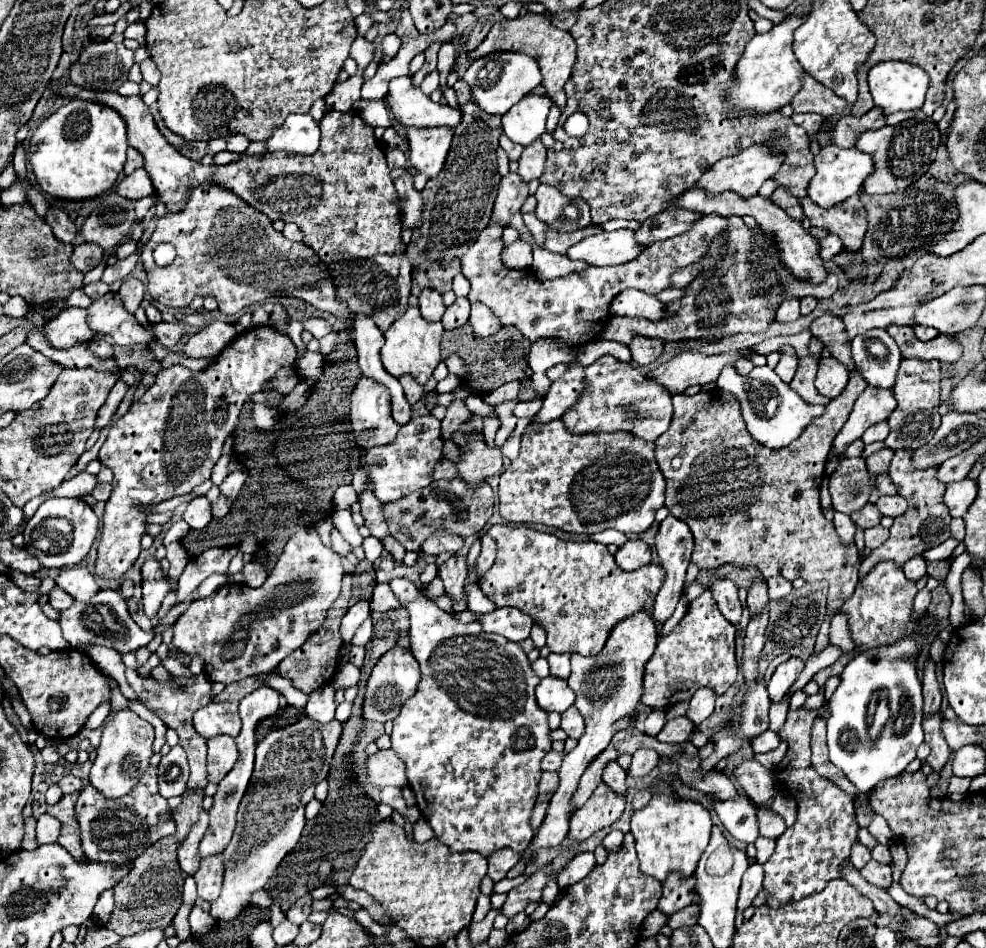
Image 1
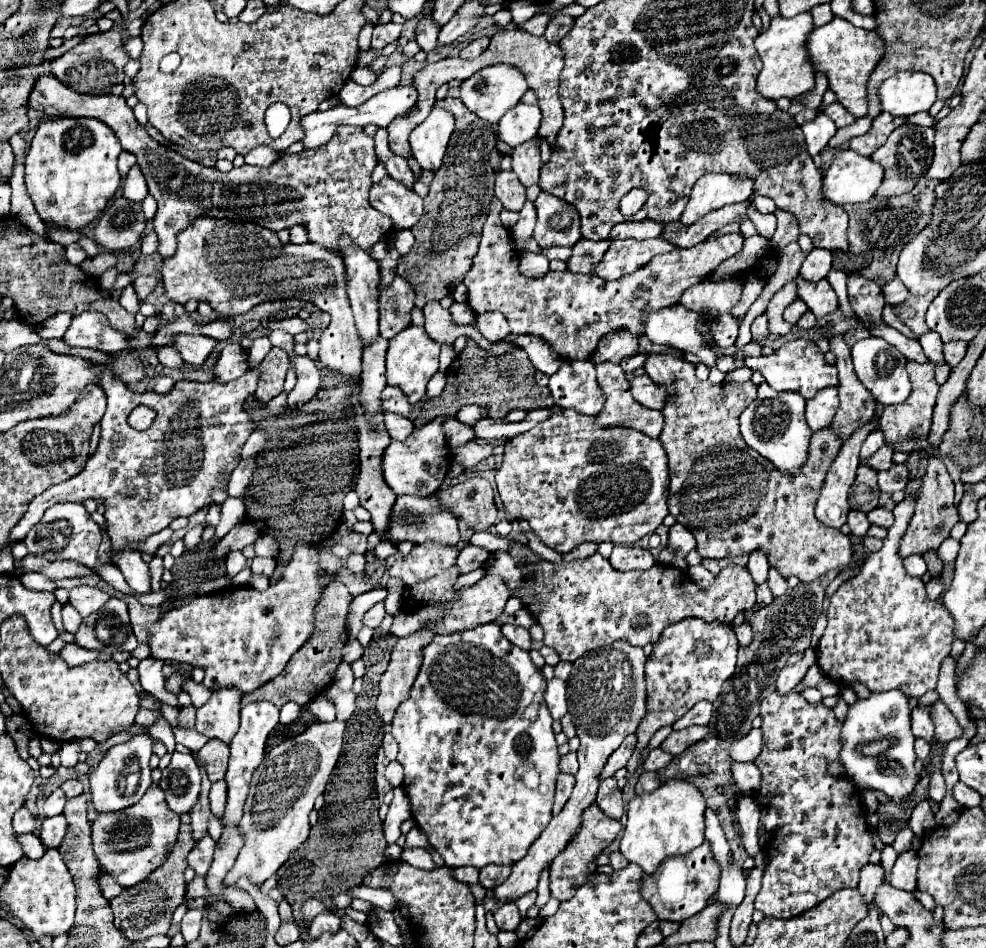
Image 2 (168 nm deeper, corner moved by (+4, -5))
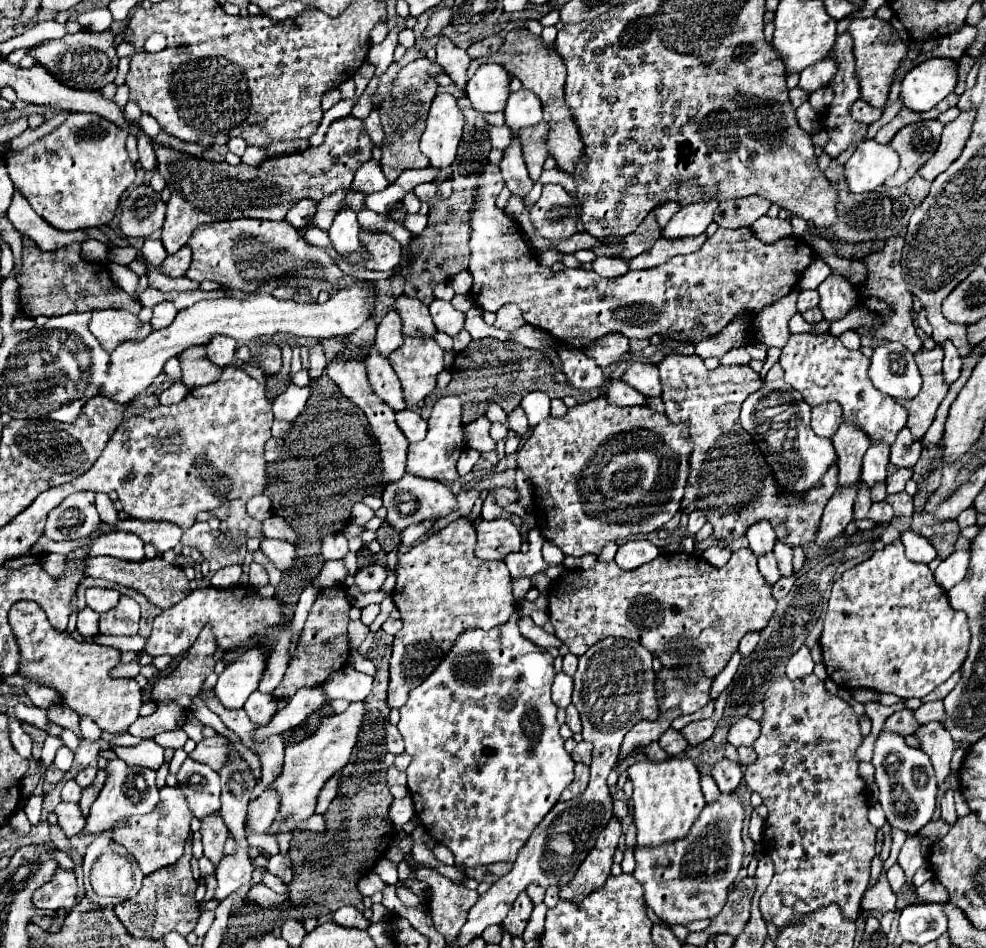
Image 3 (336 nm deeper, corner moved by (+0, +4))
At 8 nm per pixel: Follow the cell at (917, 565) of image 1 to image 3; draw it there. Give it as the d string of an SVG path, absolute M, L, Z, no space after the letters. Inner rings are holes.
M904 531L902 535L902 543L906 547L906 555L910 561L916 561L916 563L930 563L934 557L936 557L936 551L934 547L918 533L912 533L912 531Z

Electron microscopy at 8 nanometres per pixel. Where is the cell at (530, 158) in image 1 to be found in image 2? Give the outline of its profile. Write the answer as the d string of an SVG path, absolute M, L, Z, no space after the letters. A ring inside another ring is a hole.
M536 136L534 140L528 140L520 146L516 146L510 154L512 158L512 170L518 174L520 182L524 186L538 184L540 178L540 138Z

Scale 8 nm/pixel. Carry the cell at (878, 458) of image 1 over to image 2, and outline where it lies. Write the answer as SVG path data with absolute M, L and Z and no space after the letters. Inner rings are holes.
M894 464L890 470L882 470L878 472L878 484L880 490L886 494L892 494L896 490L904 490L908 484L910 476L908 476L908 468L904 464Z

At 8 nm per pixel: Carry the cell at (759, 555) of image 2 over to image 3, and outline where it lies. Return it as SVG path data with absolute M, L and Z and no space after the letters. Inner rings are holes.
M766 521L754 523L754 525L748 529L746 537L748 537L748 541L750 541L750 549L752 549L758 557L764 555L764 553L768 553L768 551L772 551L772 547L774 547L774 543L776 543L776 535L774 535L770 523L766 523Z

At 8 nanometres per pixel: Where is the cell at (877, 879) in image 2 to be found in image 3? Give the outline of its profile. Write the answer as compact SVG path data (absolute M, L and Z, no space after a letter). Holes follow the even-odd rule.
M882 871L878 881L866 889L860 905L862 905L862 909L878 909L878 911L896 909L896 893L892 891L892 887L886 879L886 871Z

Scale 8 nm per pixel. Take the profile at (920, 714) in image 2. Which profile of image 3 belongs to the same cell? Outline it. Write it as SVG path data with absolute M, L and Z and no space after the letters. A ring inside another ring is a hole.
M938 721L920 725L918 731L916 731L916 737L920 739L922 751L930 757L930 761L934 765L938 785L942 785L944 779L950 773L950 759L952 759L952 753L954 753L954 739L948 735L948 729Z

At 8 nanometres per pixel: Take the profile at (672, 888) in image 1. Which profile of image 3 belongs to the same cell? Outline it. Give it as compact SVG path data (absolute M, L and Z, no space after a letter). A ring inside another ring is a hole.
M720 795L720 799L712 805L706 805L696 823L692 825L692 831L686 835L686 839L676 843L664 843L660 847L652 849L636 849L636 869L634 877L644 887L644 899L646 905L668 925L680 923L686 925L694 919L712 919L720 913L724 907L726 895L732 887L732 883L738 877L738 871L742 867L742 855L744 855L744 843L742 843L742 821L744 821L744 807L740 797L732 795Z

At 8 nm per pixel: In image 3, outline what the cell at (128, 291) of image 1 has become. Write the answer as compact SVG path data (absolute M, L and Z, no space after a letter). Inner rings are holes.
M182 247L178 253L168 255L164 259L164 263L160 265L160 273L168 275L168 277L182 277L190 265L190 257L192 257L190 247Z

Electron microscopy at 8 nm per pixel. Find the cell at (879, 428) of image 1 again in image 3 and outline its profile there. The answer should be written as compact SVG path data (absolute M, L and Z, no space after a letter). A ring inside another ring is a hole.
M872 443L864 455L862 463L862 481L872 487L878 481L886 479L886 465L888 465L890 445L888 443Z

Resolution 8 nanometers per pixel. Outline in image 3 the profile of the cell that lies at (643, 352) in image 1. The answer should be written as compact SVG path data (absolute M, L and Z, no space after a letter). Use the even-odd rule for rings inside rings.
M680 353L666 355L658 363L658 371L666 417L672 419L672 423L686 423L690 431L690 475L684 499L680 501L682 509L696 507L698 511L704 511L708 523L714 527L712 535L722 543L732 543L744 537L752 523L766 519L772 523L776 537L792 549L800 547L810 563L816 563L818 559L846 547L844 533L824 547L816 545L816 529L820 527L822 511L838 487L836 463L832 463L832 469L824 473L824 479L820 479L818 487L804 491L804 495L798 495L792 501L786 491L780 491L780 487L776 489L776 481L772 481L772 469L768 467L762 451L740 427L740 405L750 393L756 393L762 387L764 381L760 373L752 371L748 365L720 365L718 369L708 371L698 355Z

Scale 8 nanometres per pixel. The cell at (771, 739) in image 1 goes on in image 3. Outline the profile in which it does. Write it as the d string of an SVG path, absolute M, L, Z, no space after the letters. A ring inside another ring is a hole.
M744 717L744 719L738 719L730 731L728 731L728 743L732 743L734 747L752 747L754 741L758 739L760 735L760 723L750 719L750 717Z

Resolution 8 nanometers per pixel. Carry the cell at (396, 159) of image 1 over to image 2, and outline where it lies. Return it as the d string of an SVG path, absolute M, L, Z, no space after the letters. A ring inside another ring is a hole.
M390 176L370 188L370 204L378 212L388 214L394 228L400 230L412 228L422 216L422 198L414 190L400 186Z

